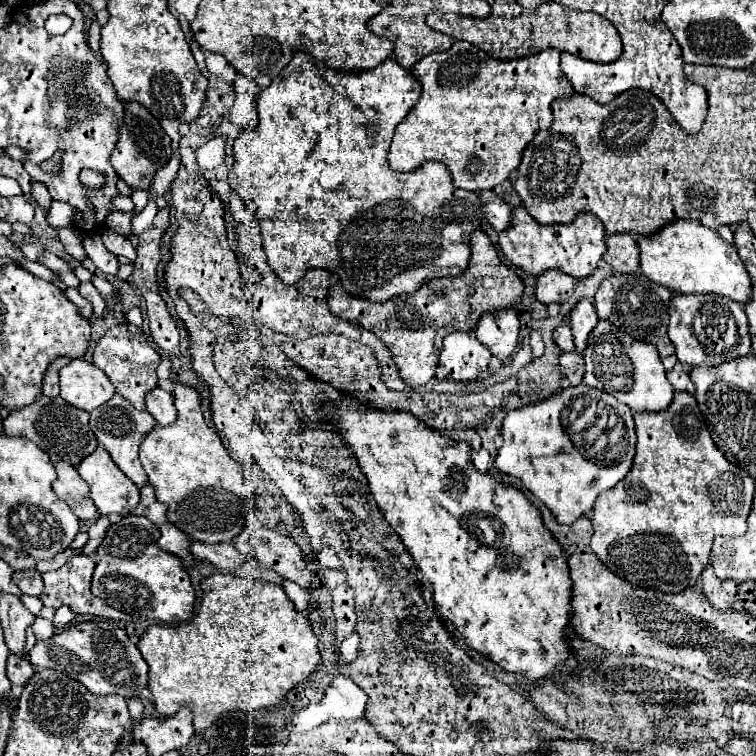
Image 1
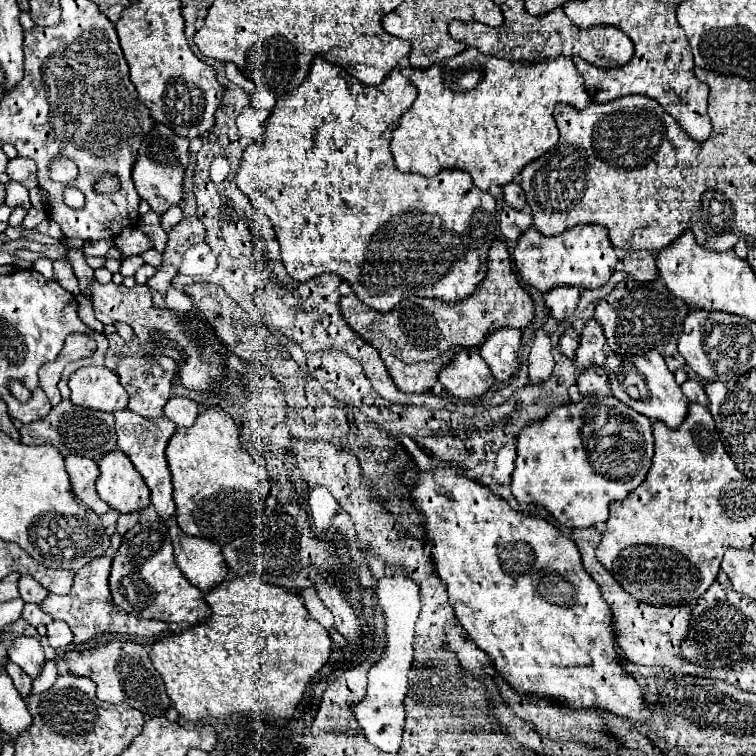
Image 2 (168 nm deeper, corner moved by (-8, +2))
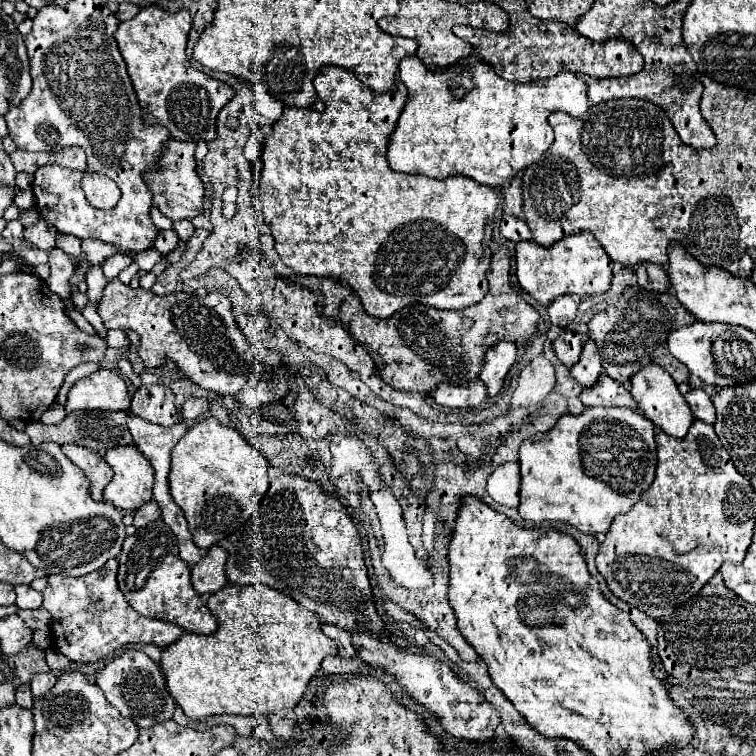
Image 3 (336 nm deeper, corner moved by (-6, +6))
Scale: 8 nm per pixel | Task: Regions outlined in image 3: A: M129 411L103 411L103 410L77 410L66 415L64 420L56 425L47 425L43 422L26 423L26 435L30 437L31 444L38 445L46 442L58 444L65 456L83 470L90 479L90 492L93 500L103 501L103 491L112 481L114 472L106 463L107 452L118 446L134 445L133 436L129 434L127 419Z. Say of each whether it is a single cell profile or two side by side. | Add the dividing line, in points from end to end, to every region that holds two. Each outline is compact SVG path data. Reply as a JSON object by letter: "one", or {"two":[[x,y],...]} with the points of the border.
{"A":{"two":[[60,446],[66,443],[77,443],[89,447],[104,457]]}}

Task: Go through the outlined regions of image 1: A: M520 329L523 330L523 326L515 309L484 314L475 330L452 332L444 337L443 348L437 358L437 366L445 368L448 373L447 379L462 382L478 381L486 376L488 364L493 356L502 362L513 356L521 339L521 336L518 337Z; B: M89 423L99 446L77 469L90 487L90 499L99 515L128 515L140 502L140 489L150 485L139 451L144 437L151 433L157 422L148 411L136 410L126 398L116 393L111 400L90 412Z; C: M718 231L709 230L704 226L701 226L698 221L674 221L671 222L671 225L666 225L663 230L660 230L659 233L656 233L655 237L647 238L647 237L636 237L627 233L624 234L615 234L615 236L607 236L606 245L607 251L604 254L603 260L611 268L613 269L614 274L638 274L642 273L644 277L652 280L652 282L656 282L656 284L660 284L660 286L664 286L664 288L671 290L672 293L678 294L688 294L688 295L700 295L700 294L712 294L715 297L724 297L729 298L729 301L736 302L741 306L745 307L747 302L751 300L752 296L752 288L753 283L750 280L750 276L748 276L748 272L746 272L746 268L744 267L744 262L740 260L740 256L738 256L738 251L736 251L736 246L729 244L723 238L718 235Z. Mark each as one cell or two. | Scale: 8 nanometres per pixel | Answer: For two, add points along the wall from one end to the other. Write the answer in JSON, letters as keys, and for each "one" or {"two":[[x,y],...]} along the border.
{"A":{"two":[[475,330],[475,337],[492,356]]},"B":{"two":[[99,445],[107,451],[115,465],[139,489]]},"C":{"two":[[637,237],[639,270],[641,272]]}}

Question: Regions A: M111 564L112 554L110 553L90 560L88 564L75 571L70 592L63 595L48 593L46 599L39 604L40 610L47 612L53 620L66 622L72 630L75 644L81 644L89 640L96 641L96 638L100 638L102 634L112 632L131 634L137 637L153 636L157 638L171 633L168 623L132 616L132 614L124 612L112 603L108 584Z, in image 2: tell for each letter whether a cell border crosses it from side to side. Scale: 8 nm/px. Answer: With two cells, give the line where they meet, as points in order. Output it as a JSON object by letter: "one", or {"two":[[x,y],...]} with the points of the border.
{"A":"one"}

